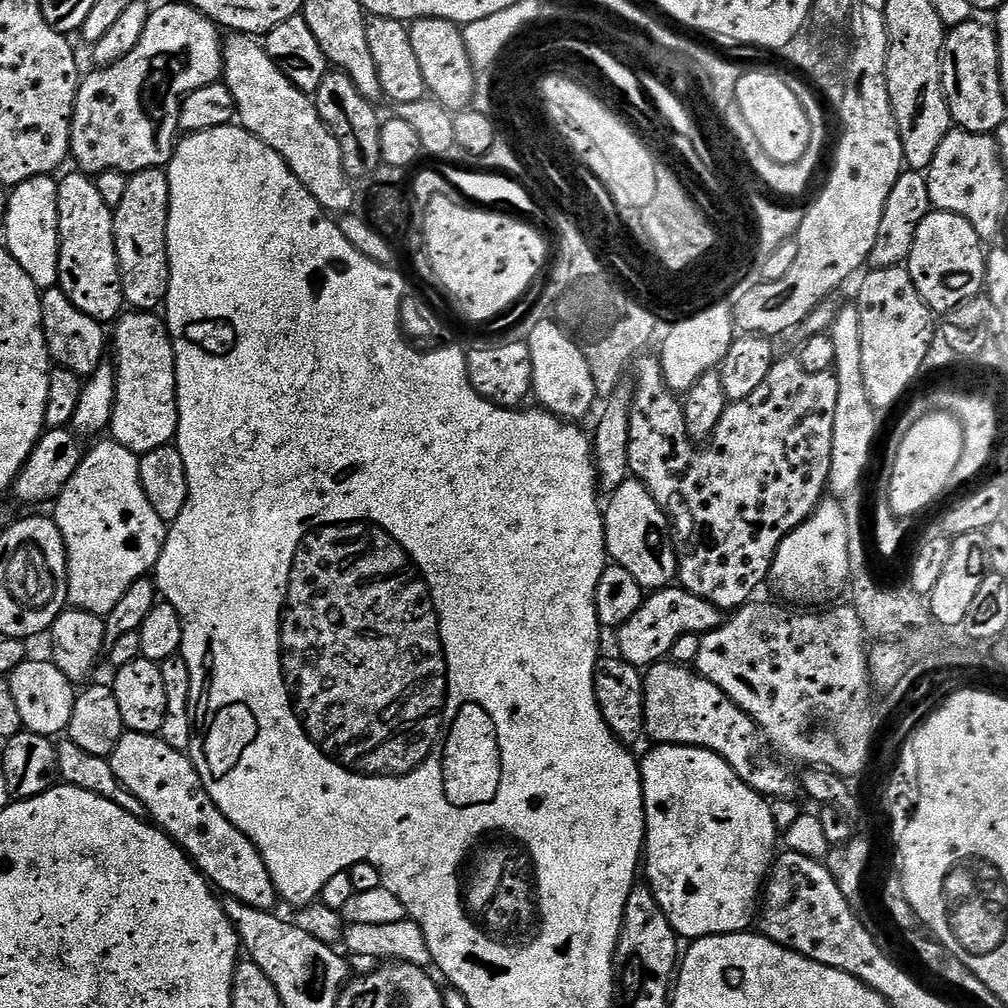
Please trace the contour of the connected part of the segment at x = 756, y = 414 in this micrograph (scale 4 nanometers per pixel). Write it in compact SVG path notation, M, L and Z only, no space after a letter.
M644 354L635 361L636 380L634 379L634 391L632 393L632 405L630 406L630 454L628 455L628 470L635 479L641 480L650 490L654 502L670 517L674 525L674 543L676 545L676 562L678 565L678 584L690 594L698 598L706 598L714 607L721 610L739 610L753 599L752 596L760 588L760 583L769 579L772 570L772 560L776 556L778 546L789 536L802 522L806 522L816 511L820 501L825 499L829 491L828 479L830 478L830 466L834 454L834 414L838 410L838 378L835 371L822 374L810 374L802 366L799 355L781 355L772 364L770 374L766 374L762 386L750 394L750 398L742 398L729 403L717 428L712 432L711 439L703 445L701 452L695 452L693 441L689 439L684 417L684 405L673 393L668 391L659 355Z

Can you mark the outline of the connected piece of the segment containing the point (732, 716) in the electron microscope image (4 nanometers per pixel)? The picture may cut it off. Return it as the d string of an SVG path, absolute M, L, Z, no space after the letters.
M670 660L653 664L644 677L644 731L650 740L653 739L653 743L692 745L695 748L708 749L723 758L734 772L761 796L779 800L796 800L799 797L802 790L799 779L794 774L792 776L781 761L755 762L754 759L760 754L762 734L752 717L745 714L744 709L738 707L720 687L693 669Z

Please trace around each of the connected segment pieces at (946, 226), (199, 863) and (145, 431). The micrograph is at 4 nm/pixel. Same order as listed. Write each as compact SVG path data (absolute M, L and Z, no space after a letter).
M935 210L928 213L926 218L922 218L922 226L918 226L918 234L914 234L914 250L910 250L910 258L907 265L910 278L914 278L914 286L918 286L918 294L922 294L922 298L928 303L928 307L933 313L945 314L962 303L979 297L986 288L986 244L981 240L980 235L974 230L974 226L970 226L970 222L966 222L966 218L958 218L958 214L950 214L949 212L937 212Z
M125 731L118 746L114 746L110 763L118 782L122 782L138 802L142 802L151 823L188 855L209 884L221 893L224 891L225 897L263 912L271 912L277 907L276 887L266 870L266 862L262 862L246 834L242 834L242 830L234 827L226 814L218 810L206 786L202 786L198 770L185 753L166 746L159 735Z
M125 311L115 321L116 333L110 336L111 347L116 347L116 401L110 436L137 454L169 447L178 426L176 351L167 323L156 315L155 311Z

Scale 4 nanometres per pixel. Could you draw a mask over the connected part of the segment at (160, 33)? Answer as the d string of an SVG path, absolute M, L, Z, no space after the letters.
M187 2L164 4L157 12L155 9L148 17L146 30L142 30L142 38L138 38L138 46L134 46L134 50L130 50L130 54L126 54L126 58L122 58L105 68L96 68L92 70L89 76L87 73L81 79L80 89L76 95L74 114L72 115L72 133L70 134L70 142L72 143L70 156L73 161L76 159L75 167L93 178L99 176L102 172L126 172L131 174L133 172L141 172L142 170L150 170L151 168L164 168L171 162L172 154L176 151L178 133L180 132L182 102L194 90L202 90L202 86L210 86L217 83L221 79L223 71L224 46L222 43L222 32L215 22L207 20L198 9L191 8Z

